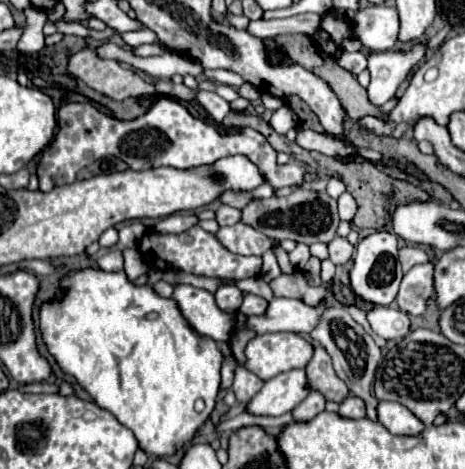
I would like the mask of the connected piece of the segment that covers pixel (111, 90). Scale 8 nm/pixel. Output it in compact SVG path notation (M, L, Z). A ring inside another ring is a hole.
M87 47L79 53L75 53L71 59L69 59L69 73L75 75L77 79L81 79L85 85L89 85L91 89L115 99L115 101L121 101L121 99L127 99L127 97L139 97L139 95L153 95L153 93L161 93L161 95L169 95L169 97L175 97L175 99L183 99L183 101L189 101L195 97L195 93L185 87L185 85L175 85L171 81L155 81L155 83L147 83L143 81L133 69L127 69L127 67L121 67L119 61L113 61L113 59L101 59L97 57L95 49Z

